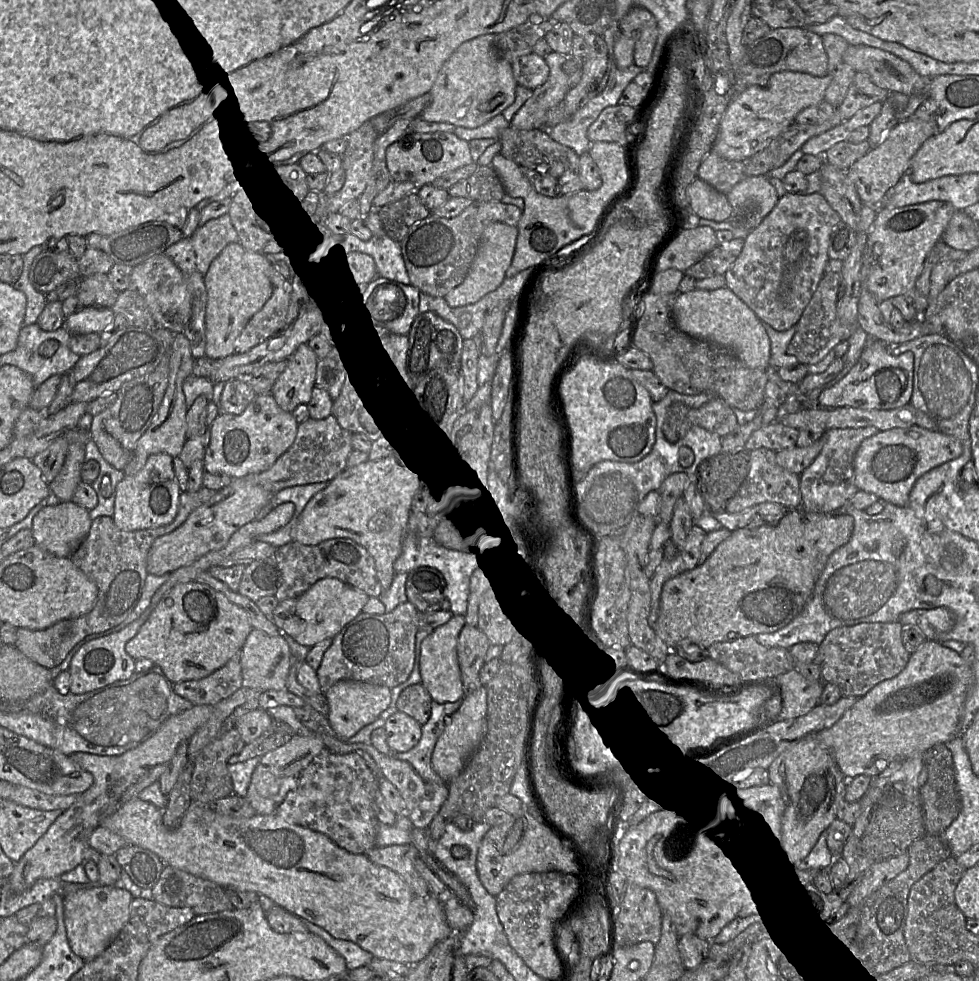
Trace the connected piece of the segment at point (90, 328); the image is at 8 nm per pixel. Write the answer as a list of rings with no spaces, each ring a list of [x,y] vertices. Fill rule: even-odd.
[[[86,307],[82,311],[68,316],[63,328],[71,334],[98,333],[105,337],[112,334],[114,317],[111,308]]]

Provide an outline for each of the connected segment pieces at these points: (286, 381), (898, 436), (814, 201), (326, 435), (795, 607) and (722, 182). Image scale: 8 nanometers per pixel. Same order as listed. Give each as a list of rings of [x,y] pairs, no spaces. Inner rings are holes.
[[[300,344],[286,360],[286,367],[275,380],[270,392],[284,411],[292,413],[298,405],[307,405],[310,401],[315,387],[317,360],[307,344]]]
[[[918,426],[880,431],[863,440],[855,453],[853,459],[854,484],[859,490],[872,493],[883,502],[905,506],[918,478],[930,470],[958,458],[962,452],[962,443],[957,438]]]
[[[819,192],[807,195],[787,193],[746,237],[740,255],[724,274],[725,287],[738,296],[760,321],[776,331],[788,330],[798,323],[824,276],[830,235],[840,220],[839,214]]]
[[[334,415],[320,420],[308,418],[299,423],[293,444],[266,471],[256,474],[256,482],[265,490],[279,490],[296,485],[328,483],[346,469],[347,458],[353,450],[352,433],[343,429]]]
[[[796,508],[789,509],[774,524],[733,531],[704,563],[665,582],[659,617],[654,625],[656,635],[670,649],[683,640],[707,649],[717,642],[772,633],[785,627],[805,608],[829,556],[850,540],[853,529],[854,518],[849,514],[824,514]]]
[[[711,150],[702,161],[696,178],[707,182],[717,191],[727,194],[746,177],[744,168],[743,161],[724,159]]]

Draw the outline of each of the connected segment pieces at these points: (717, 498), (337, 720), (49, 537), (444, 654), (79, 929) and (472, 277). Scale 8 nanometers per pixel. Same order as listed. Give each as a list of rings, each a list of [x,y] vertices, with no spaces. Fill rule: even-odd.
[[[749,452],[720,453],[702,461],[696,483],[705,505],[705,513],[724,512],[749,472]]]
[[[344,680],[334,684],[325,696],[329,705],[327,719],[331,728],[338,737],[347,739],[375,721],[388,708],[391,701],[391,689],[369,682]]]
[[[72,502],[45,506],[34,517],[34,544],[58,558],[70,558],[89,533],[89,511]]]
[[[454,615],[447,623],[433,630],[421,643],[421,684],[427,689],[432,699],[440,704],[458,701],[463,696],[457,642],[459,634],[465,625],[464,616]]]
[[[87,885],[64,896],[64,925],[71,950],[86,962],[101,955],[128,922],[133,899],[126,890],[101,885]]]
[[[492,222],[485,227],[476,256],[465,279],[444,297],[450,307],[456,308],[474,304],[502,284],[514,255],[517,235],[517,226]]]

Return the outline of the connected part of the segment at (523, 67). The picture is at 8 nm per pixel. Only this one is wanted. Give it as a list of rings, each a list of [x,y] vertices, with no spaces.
[[[535,53],[515,59],[511,66],[517,84],[531,90],[542,86],[549,77],[549,67],[545,58]]]

